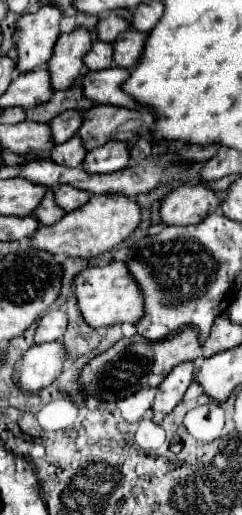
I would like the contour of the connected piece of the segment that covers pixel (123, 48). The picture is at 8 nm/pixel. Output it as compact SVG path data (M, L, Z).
M128 29L126 33L120 33L120 37L114 43L114 63L124 69L132 69L138 65L148 35L140 33L136 29Z

